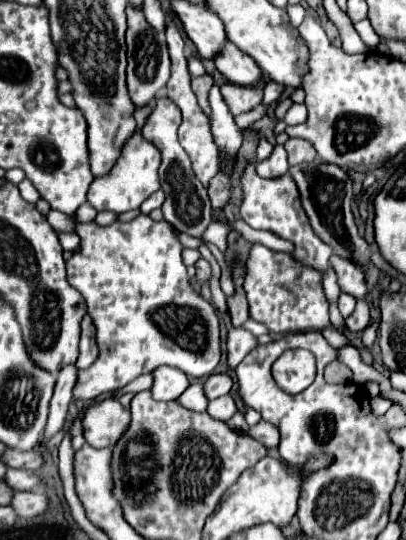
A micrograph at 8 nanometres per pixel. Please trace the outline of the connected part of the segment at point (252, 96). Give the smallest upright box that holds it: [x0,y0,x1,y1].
[220,76,268,116]

